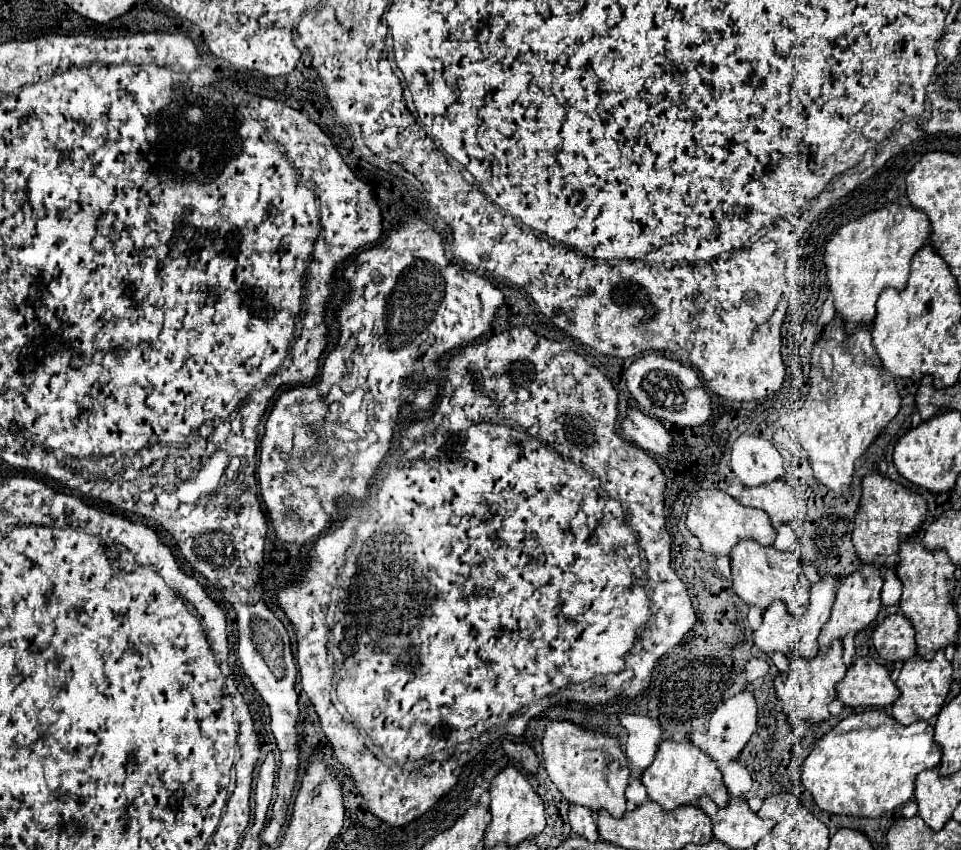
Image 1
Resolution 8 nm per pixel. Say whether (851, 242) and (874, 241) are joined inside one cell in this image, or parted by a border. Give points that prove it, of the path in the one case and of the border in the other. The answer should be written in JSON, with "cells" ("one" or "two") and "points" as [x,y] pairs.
{"cells":"one","points":[[863,241]]}

